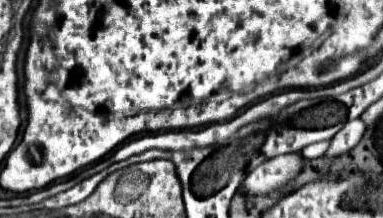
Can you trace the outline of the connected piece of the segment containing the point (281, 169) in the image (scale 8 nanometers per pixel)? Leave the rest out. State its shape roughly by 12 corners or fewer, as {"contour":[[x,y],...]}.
{"contour":[[288,153],[258,165],[242,185],[264,195],[302,171],[302,155]]}

